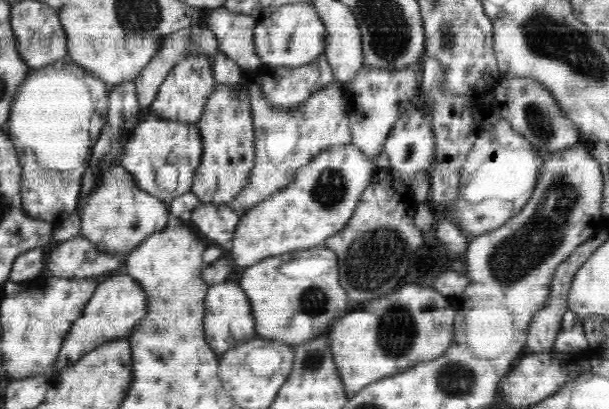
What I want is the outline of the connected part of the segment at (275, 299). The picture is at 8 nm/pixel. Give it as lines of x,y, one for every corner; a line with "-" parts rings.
317,245
308,249
292,251
297,258
313,258
315,262
327,262
329,272
313,276
313,278
291,278
281,272
285,266
287,254
275,255
261,260
245,270
241,276
241,288
245,291
251,303
251,312
255,319
255,332
263,339
281,341
288,345
298,345
321,334
327,334
328,329
336,319
349,311
351,300
339,282
338,258
335,251

